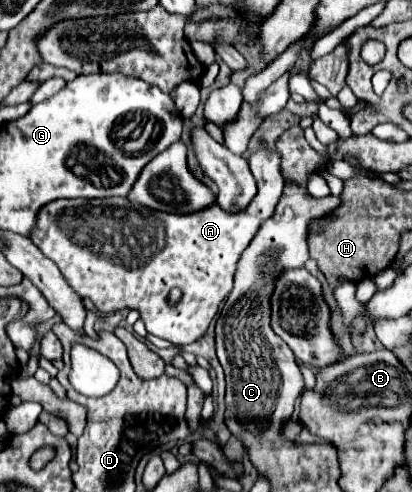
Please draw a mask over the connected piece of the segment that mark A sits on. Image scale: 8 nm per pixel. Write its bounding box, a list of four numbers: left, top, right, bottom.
[31,139,283,345]

